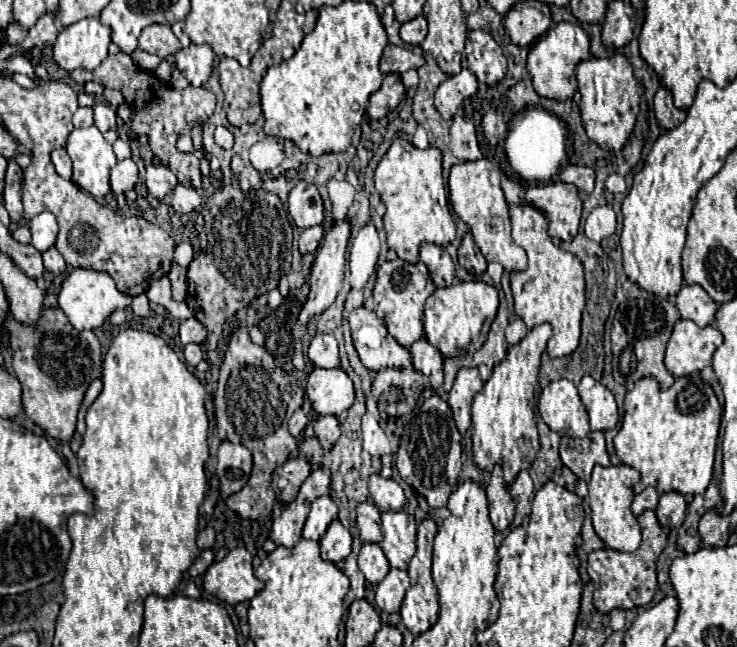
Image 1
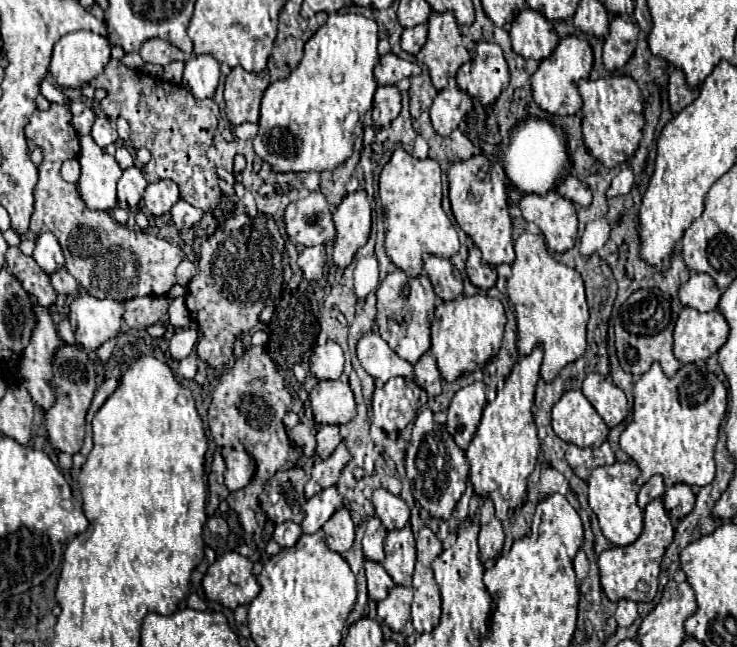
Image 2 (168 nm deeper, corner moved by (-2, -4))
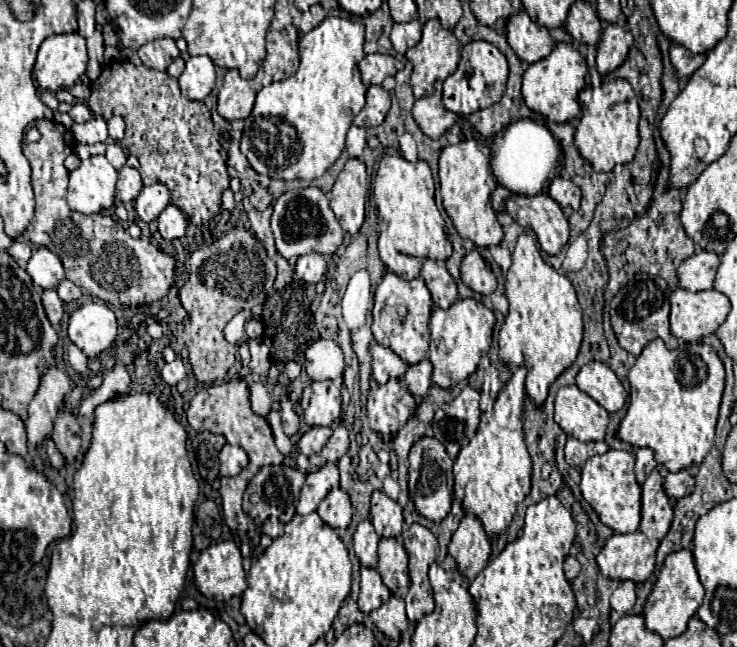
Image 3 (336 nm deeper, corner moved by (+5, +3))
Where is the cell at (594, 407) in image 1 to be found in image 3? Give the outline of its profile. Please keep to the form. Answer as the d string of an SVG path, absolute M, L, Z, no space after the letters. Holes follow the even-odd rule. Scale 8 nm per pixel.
M600 361L586 363L576 375L576 385L608 413L616 413L618 409L622 409L626 401L626 391L620 379L606 363L600 363Z

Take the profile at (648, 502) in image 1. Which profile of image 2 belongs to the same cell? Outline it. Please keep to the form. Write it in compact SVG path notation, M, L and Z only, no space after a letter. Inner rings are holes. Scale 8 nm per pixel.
M659 474L651 476L639 490L639 506L645 508L651 500L655 500L657 496L665 494L665 486L663 486L663 478Z

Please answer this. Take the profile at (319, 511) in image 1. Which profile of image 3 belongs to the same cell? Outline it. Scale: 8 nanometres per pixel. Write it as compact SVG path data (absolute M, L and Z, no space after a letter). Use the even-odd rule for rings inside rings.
M326 463L322 469L318 469L314 473L308 473L306 483L304 483L302 491L300 491L296 513L308 515L308 513L316 511L320 501L334 487L338 487L338 469L336 469L334 463Z

